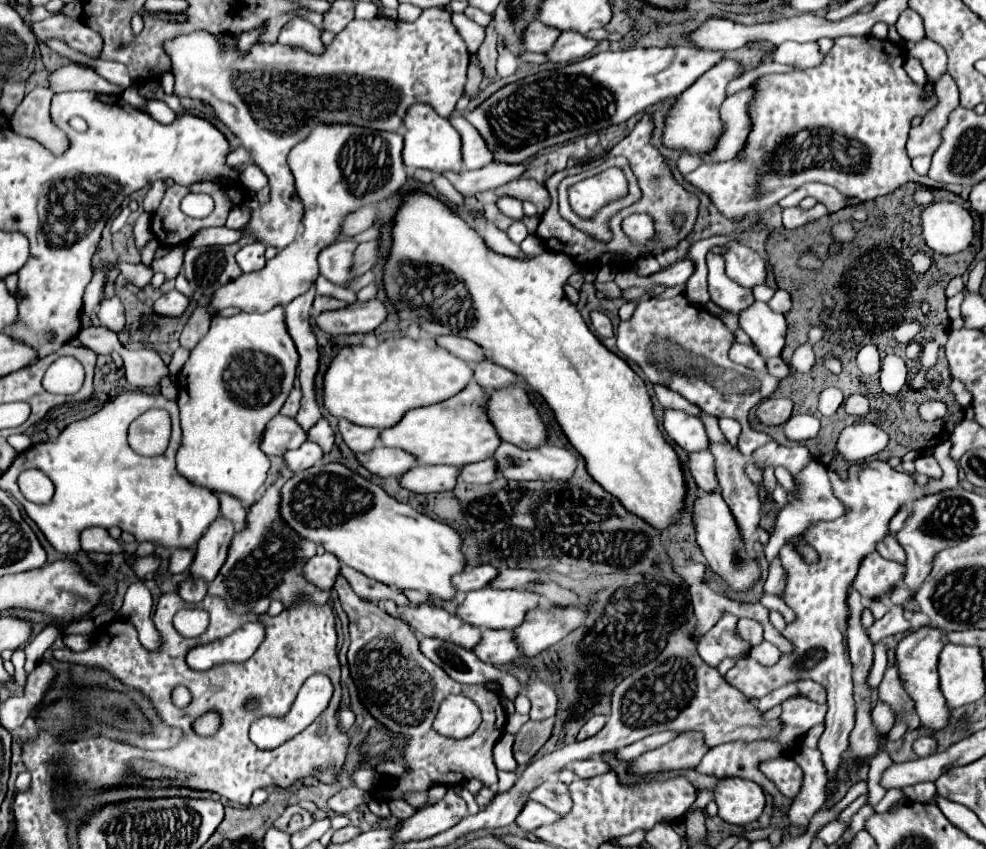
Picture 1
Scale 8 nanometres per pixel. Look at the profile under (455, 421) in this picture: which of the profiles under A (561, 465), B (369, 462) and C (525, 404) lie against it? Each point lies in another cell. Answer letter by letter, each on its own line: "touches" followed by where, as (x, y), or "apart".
A: touches (496, 449)
B: touches (402, 449)
C: touches (490, 418)

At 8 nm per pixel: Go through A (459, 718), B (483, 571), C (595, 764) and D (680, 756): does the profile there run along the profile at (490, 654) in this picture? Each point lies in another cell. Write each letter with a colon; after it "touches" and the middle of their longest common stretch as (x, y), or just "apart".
A: apart
B: apart
C: apart
D: apart

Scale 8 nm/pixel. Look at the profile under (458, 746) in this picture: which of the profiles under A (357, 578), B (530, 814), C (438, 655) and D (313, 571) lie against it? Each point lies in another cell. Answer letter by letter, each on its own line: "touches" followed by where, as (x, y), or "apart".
A: touches (356, 592)
B: apart
C: touches (443, 669)
D: touches (334, 580)

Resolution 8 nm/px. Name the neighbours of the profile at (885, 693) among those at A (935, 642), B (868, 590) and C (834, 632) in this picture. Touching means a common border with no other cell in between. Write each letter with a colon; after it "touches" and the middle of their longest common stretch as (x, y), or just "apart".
A: touches (909, 693)
B: apart
C: apart

